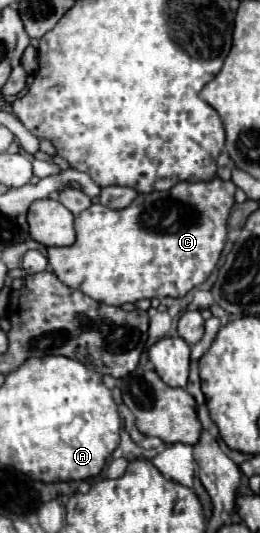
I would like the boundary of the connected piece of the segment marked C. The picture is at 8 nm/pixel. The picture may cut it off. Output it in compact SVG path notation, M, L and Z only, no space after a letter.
M221 178L209 182L181 182L165 192L139 194L133 204L123 210L111 210L101 204L91 204L75 218L77 238L71 246L47 246L47 260L55 276L69 288L81 290L97 302L123 306L141 298L181 298L191 288L199 286L213 272L227 240L227 218L235 204L235 184Z

